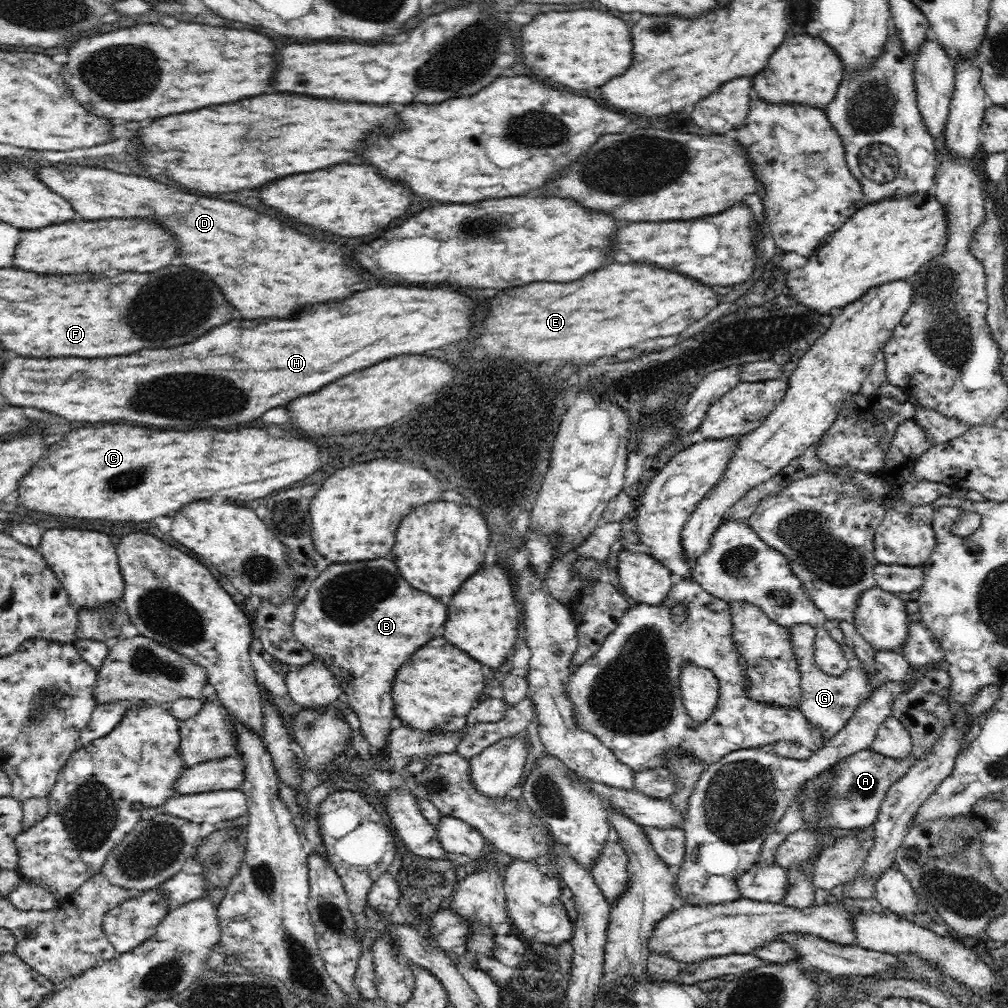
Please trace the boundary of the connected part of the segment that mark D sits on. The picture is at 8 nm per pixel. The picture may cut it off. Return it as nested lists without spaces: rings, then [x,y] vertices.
[[[60,164],[40,168],[38,176],[86,220],[158,220],[180,242],[180,256],[186,258],[186,264],[206,272],[246,320],[264,316],[288,318],[308,304],[338,302],[352,296],[352,286],[362,282],[358,270],[346,262],[342,248],[334,242],[316,240],[290,228],[280,218],[270,218],[242,204],[172,192],[156,180],[124,176],[106,168]]]

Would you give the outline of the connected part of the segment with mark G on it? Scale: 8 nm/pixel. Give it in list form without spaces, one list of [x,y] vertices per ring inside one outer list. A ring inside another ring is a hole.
[[[827,620],[825,627],[828,629],[830,636],[837,640],[843,649],[845,658],[848,660],[848,668],[841,676],[830,676],[820,671],[814,660],[814,628],[806,623],[798,623],[792,625],[789,629],[791,632],[792,649],[798,660],[800,668],[802,690],[799,710],[804,714],[807,721],[820,729],[824,742],[828,742],[839,730],[846,727],[848,720],[852,718],[856,708],[860,706],[860,702],[868,700],[873,695],[873,687],[871,679],[873,674],[867,672],[861,666],[854,650],[846,643],[843,630],[840,628],[839,620]]]

